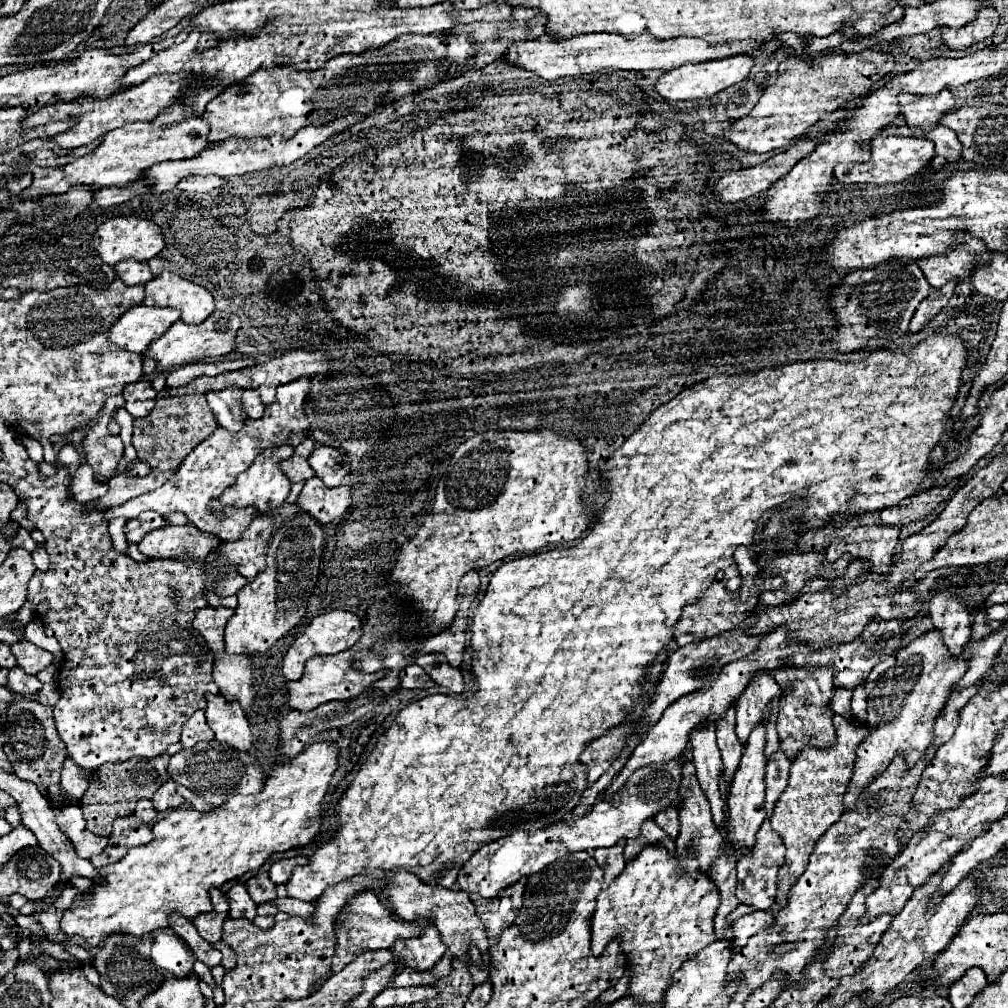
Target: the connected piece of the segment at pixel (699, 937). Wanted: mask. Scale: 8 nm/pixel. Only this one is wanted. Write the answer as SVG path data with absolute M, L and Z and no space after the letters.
M647 845L633 861L627 863L621 875L597 895L597 907L591 919L591 953L603 955L607 943L611 939L617 939L621 943L621 951L627 955L629 961L631 981L627 995L645 1005L659 1003L671 975L679 969L679 965L695 957L695 953L711 945L711 941L717 941L713 931L713 917L719 907L719 891L711 877L703 875L697 867L697 857L693 853L671 857L663 847Z

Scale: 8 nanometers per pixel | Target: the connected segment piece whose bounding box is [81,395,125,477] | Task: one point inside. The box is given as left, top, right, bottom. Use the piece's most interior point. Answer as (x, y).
(102, 450)

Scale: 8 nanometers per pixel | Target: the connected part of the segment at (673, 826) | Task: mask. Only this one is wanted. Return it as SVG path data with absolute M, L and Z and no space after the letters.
M665 809L655 817L655 823L671 837L675 839L679 835L679 813L671 813L671 809Z

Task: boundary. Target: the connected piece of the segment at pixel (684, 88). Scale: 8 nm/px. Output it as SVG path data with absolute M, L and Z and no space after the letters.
M735 55L735 57L727 57L727 59L719 59L719 61L683 65L681 69L663 73L655 83L655 91L663 99L669 99L669 101L685 101L685 99L699 99L699 97L709 99L709 97L717 95L719 91L727 89L729 85L743 81L753 65L755 65L755 59L751 55Z

